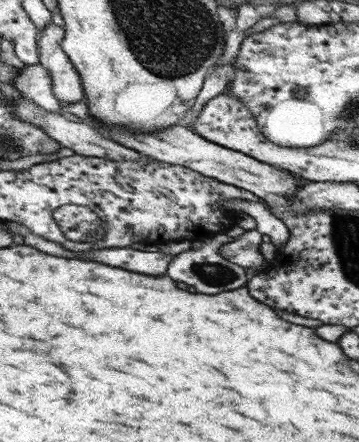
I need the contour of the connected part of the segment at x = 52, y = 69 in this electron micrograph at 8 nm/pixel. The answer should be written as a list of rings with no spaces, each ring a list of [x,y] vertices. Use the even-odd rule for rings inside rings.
[[[49,23],[37,36],[39,64],[52,81],[52,96],[62,104],[74,104],[83,99],[82,82],[74,66],[59,46],[63,28]]]

